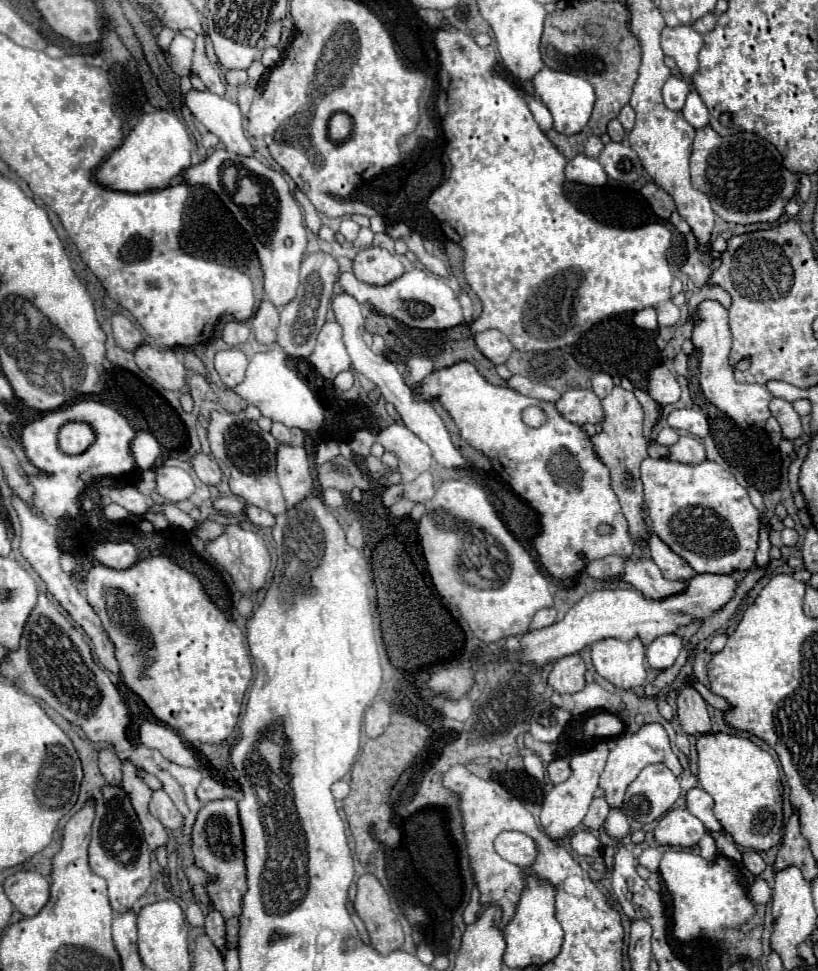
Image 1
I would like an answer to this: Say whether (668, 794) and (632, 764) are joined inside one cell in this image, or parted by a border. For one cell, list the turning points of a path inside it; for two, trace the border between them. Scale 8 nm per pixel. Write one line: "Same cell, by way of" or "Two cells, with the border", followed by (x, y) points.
Two cells, with the border (621, 809), (628, 786), (646, 766), (655, 763), (666, 764), (680, 779)

